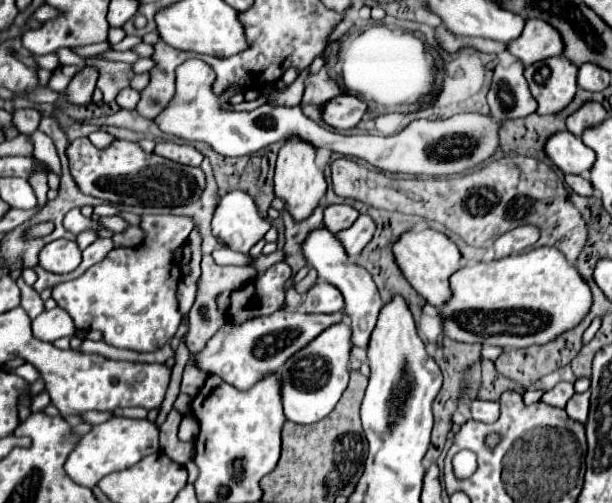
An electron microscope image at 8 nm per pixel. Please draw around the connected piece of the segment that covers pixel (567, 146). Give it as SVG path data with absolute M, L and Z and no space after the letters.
M569 131L555 133L547 141L547 155L565 175L589 175L595 165L595 151Z

